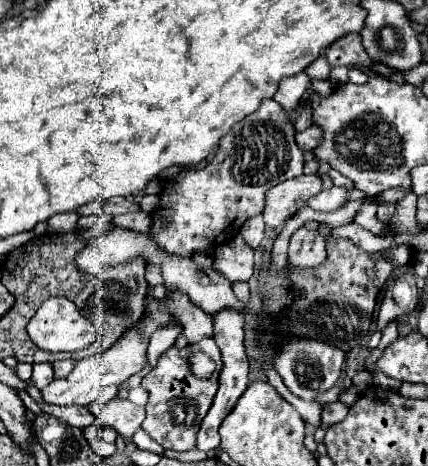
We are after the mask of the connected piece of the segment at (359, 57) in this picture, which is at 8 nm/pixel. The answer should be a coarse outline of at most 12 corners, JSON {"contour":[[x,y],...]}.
{"contour":[[346,34],[326,50],[336,66],[364,66],[386,78],[394,68],[364,50],[360,34]]}

